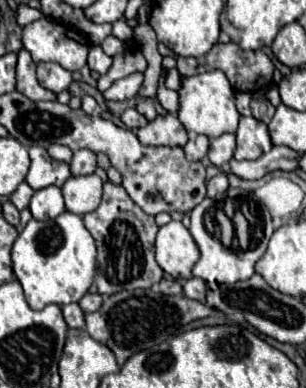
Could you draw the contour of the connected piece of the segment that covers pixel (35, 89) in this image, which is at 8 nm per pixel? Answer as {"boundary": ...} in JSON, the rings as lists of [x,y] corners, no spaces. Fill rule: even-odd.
{"boundary":[[[22,49],[18,53],[18,65],[16,65],[16,79],[18,85],[16,89],[20,93],[24,93],[28,99],[32,101],[54,101],[56,95],[48,89],[44,89],[38,79],[36,79],[36,63],[32,61],[30,53],[26,49]]]}

